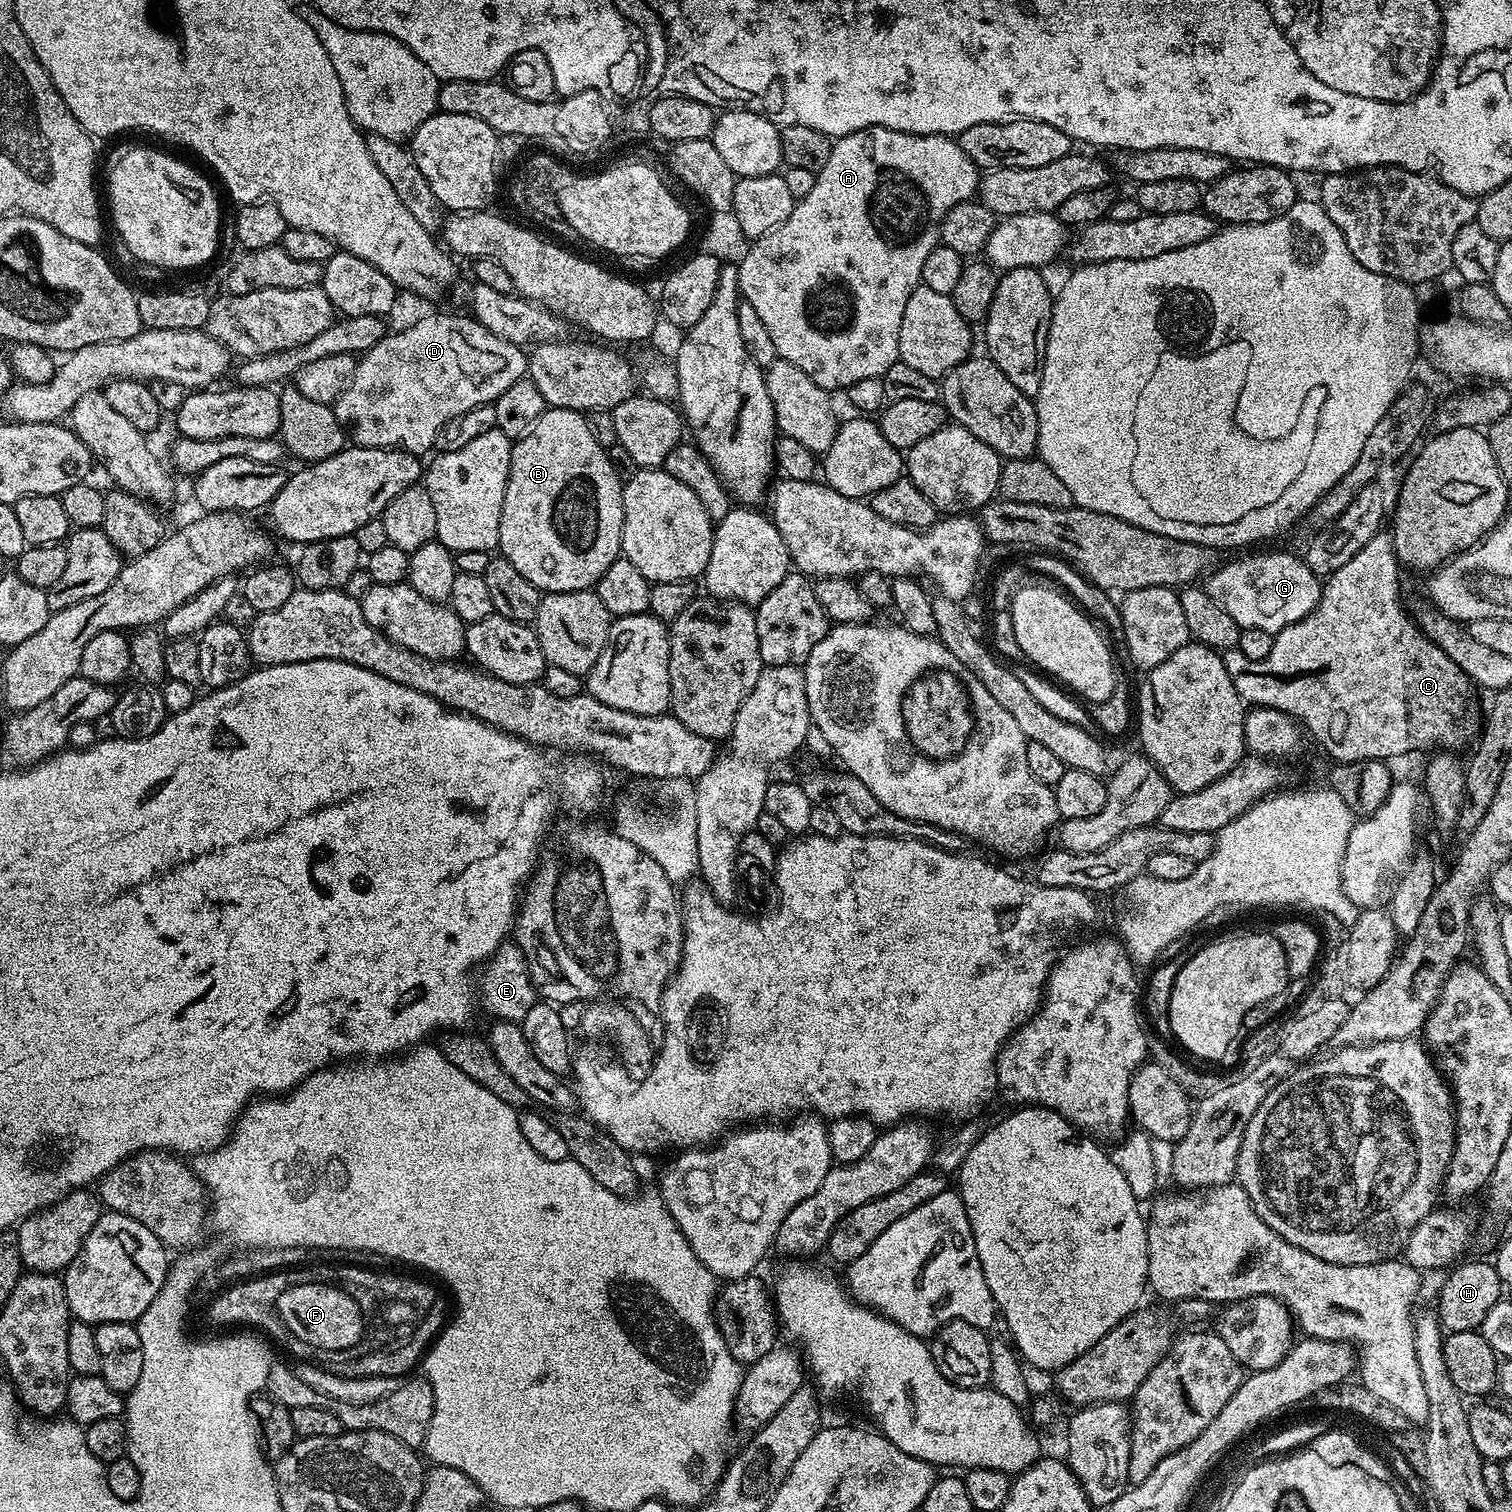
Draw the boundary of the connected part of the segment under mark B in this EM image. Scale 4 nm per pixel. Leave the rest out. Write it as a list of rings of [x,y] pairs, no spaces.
[[[549,407],[538,418],[538,422],[520,440],[512,445],[512,457],[510,458],[510,474],[506,482],[506,494],[502,498],[502,518],[500,519],[500,542],[499,551],[510,562],[514,562],[515,568],[522,573],[522,578],[534,582],[534,586],[541,593],[550,592],[583,592],[595,586],[602,574],[621,555],[620,539],[622,538],[622,522],[624,521],[624,484],[622,478],[614,470],[607,451],[594,440],[590,434],[590,426],[587,425],[588,417],[585,413],[575,412],[573,408]]]

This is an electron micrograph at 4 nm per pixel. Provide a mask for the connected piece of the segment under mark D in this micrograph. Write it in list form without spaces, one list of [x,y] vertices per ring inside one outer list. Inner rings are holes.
[[[431,314],[423,318],[422,322],[415,323],[408,330],[402,330],[401,332],[389,331],[372,349],[363,353],[356,361],[356,369],[352,375],[352,381],[349,382],[344,393],[336,400],[334,411],[341,424],[350,429],[351,439],[353,436],[356,439],[353,441],[361,448],[399,448],[401,452],[413,454],[431,453],[434,449],[434,438],[438,434],[438,430],[442,430],[442,426],[446,422],[450,422],[456,416],[466,414],[483,404],[492,404],[500,397],[502,390],[514,386],[514,382],[525,379],[527,371],[528,356],[525,349],[519,344],[510,343],[506,338],[498,338],[498,334],[486,330],[486,326],[479,324],[471,315],[437,316],[437,314]]]

